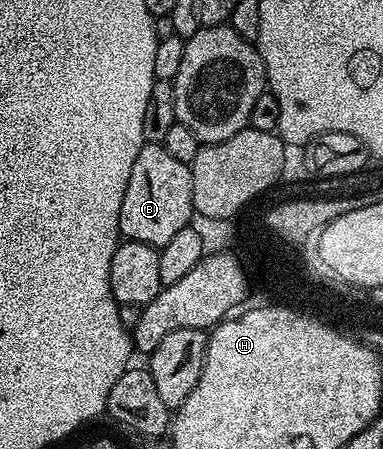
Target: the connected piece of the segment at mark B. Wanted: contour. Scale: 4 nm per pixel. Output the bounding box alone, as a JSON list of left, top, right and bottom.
[119,143,194,246]

